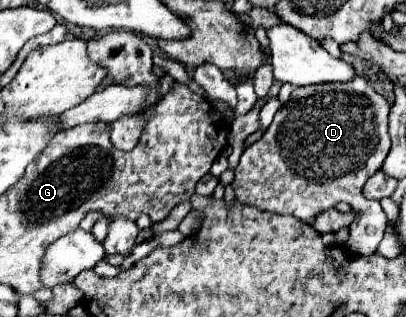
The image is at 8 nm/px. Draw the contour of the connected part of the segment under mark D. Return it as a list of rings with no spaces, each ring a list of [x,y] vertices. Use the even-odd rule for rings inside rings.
[[[363,75],[337,85],[295,87],[289,103],[275,113],[271,127],[243,151],[231,185],[235,199],[261,211],[289,213],[309,225],[313,225],[317,213],[345,201],[361,213],[351,223],[347,249],[357,255],[375,253],[387,217],[379,201],[365,199],[361,189],[381,169],[389,153],[387,117],[389,103]]]

